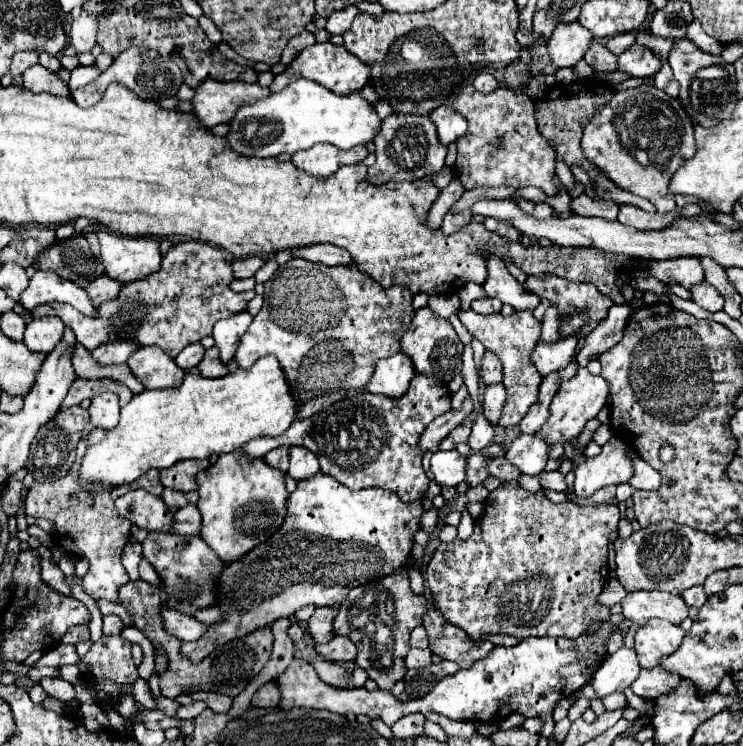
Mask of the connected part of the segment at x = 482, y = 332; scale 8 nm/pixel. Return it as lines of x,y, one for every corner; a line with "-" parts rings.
460,310
458,318
468,328
468,332
474,338
478,338
486,346
486,350
492,350
500,358
500,362
502,362
502,368
504,368
502,384
506,388
508,398
506,398
502,416
498,420
498,426
512,428
512,426
520,424
520,420
526,416
526,412
530,410
530,406
536,404
536,400
538,400
538,388
540,388
540,382
542,382
540,372
536,370
534,362
530,360
532,348
536,346
538,336
540,336
540,320
536,320
530,310
514,312
508,318
502,316
502,314
482,316
482,314
476,314
472,310
466,310
466,312

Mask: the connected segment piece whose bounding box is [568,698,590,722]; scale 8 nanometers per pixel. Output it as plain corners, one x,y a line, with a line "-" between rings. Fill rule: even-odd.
580,698
580,700
576,700
574,704
572,704
572,708
568,710
568,718
574,722
574,720
578,720
582,714
584,714
584,710
590,706
590,700
586,700
586,698

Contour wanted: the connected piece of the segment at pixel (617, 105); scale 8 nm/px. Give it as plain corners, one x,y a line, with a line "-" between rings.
642,84
638,88
618,90
610,104
602,106
586,124
582,148
616,186
650,200
658,212
682,210
690,202
698,202
706,212
714,208
690,196
676,196
668,192
672,174
694,156
694,128
682,108
680,100
670,98
656,86

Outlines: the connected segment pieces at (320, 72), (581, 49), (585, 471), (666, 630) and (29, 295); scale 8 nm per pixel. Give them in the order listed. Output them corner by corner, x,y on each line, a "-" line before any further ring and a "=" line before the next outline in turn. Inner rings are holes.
330,42
312,44
312,46
304,48
296,56
296,60
282,74
274,76
274,82
270,84
270,90
280,92
284,86
288,86
290,82
294,82
298,78
314,80
314,82
330,88
332,92
336,92
340,96
346,96
346,94
352,94
352,92
360,92
360,88
368,82
368,66
362,64
356,56
352,56
344,46
336,46
336,44
330,44
=
572,22
568,26
566,24
556,26
546,44
552,64
556,68
578,64
588,48
588,40
592,40
592,38
594,36
578,22
=
612,436
602,446
602,452
580,462
574,468
574,474
574,492
578,498
590,498
596,490
604,486
628,482
632,478
632,466
626,454
626,444
618,436
=
660,618
648,620
636,632
636,654
640,666
646,670
658,666
660,656
672,654
680,646
684,634
686,632
680,626
668,620
660,620
=
36,270
36,274
30,278
28,288
20,294
20,306
24,310
34,310
36,306
46,304
46,302
72,304
76,310
80,310
86,316
94,316
96,312
84,288
56,276
54,272

